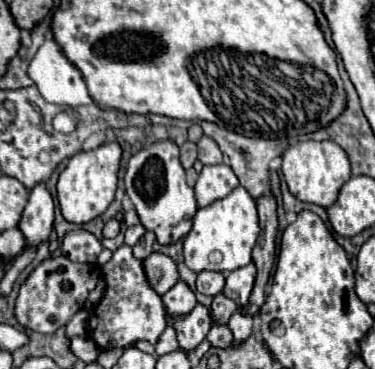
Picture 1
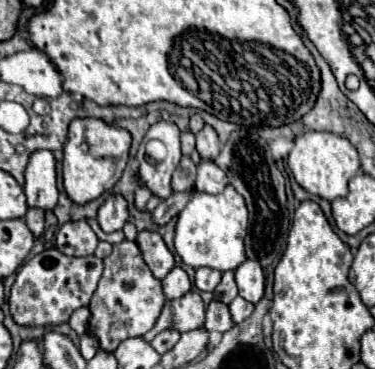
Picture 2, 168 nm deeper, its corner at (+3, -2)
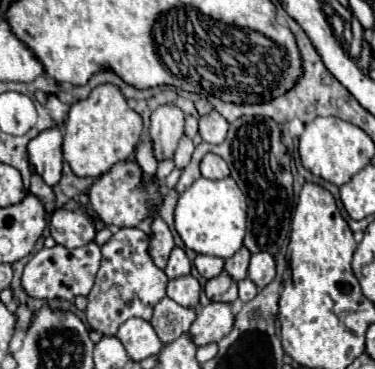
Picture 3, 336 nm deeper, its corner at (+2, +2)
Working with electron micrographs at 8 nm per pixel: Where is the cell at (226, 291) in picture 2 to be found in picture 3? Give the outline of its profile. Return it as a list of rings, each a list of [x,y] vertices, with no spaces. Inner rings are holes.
[[[242,247],[234,257],[224,261],[224,269],[234,281],[242,281],[248,271],[248,261],[250,261],[250,253],[248,253],[248,249]]]

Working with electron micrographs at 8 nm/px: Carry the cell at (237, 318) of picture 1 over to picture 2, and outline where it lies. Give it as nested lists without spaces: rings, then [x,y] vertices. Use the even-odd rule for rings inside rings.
[[[235,297],[235,301],[229,303],[233,321],[235,321],[235,323],[241,323],[243,319],[247,319],[247,317],[253,313],[253,307],[255,307],[255,305],[251,305],[249,301],[243,301],[243,297]]]

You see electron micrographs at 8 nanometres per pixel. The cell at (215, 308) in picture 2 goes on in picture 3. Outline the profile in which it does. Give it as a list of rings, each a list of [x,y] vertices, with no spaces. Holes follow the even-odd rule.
[[[220,273],[220,277],[214,277],[206,283],[204,293],[210,301],[216,303],[234,303],[238,299],[236,281],[232,281],[226,273]]]

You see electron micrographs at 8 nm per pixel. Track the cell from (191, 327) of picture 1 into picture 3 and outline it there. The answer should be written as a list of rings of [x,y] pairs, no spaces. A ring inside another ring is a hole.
[[[192,275],[178,277],[176,281],[168,281],[168,297],[186,309],[196,309],[200,303],[200,283]]]

